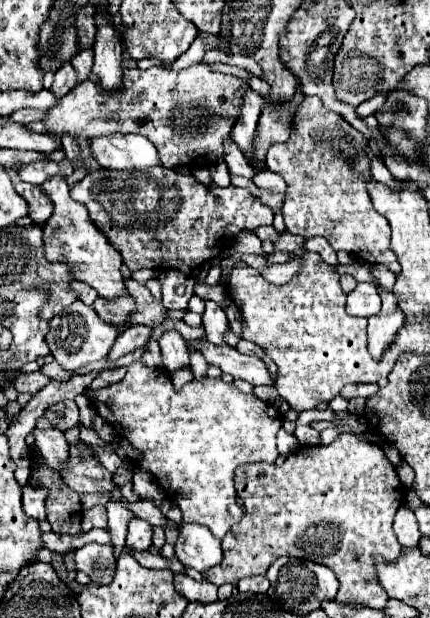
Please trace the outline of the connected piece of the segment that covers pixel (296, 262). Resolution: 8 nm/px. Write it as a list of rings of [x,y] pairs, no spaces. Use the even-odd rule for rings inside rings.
[[[299,257],[282,264],[269,263],[268,269],[260,272],[260,274],[271,283],[283,285],[298,274],[301,269],[301,264],[301,259]]]

